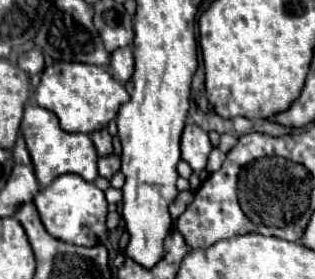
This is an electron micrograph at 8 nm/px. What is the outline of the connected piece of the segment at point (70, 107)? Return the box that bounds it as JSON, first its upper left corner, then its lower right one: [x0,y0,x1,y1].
[36,62,130,134]

